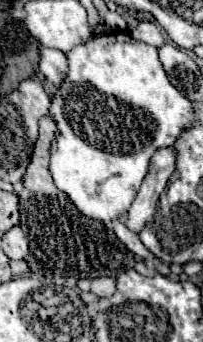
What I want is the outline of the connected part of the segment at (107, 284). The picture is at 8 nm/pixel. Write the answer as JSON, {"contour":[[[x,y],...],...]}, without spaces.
{"contour":[[[95,278],[93,284],[91,284],[91,292],[99,298],[105,298],[105,296],[113,296],[115,294],[115,278]]]}

